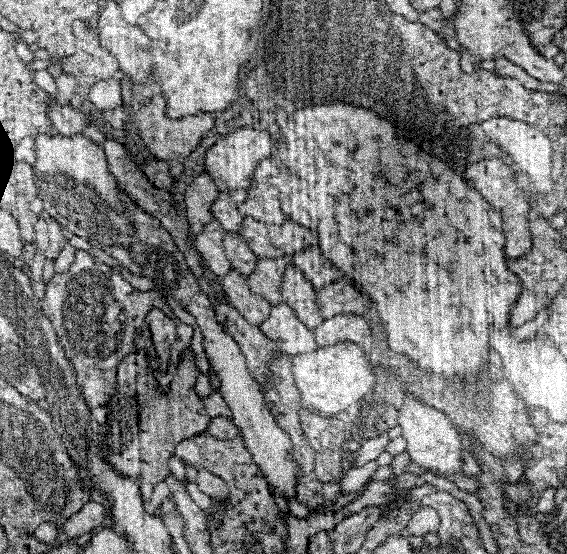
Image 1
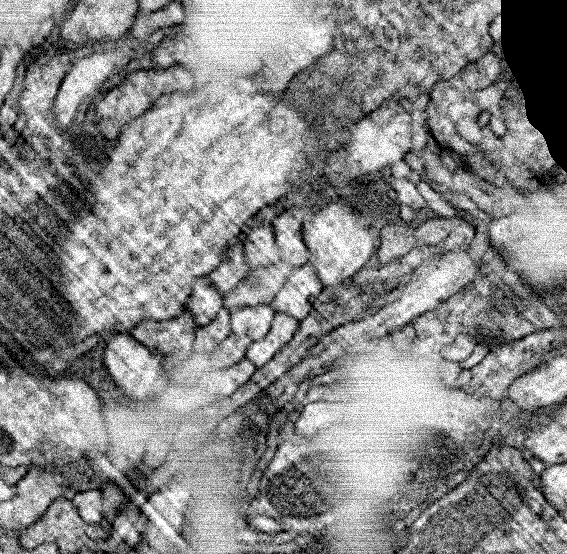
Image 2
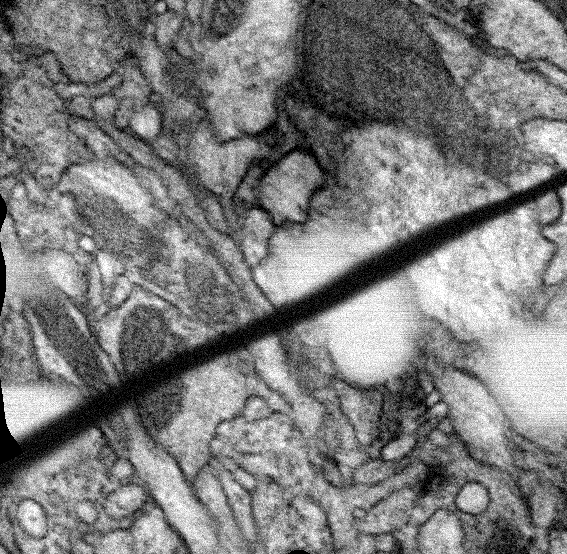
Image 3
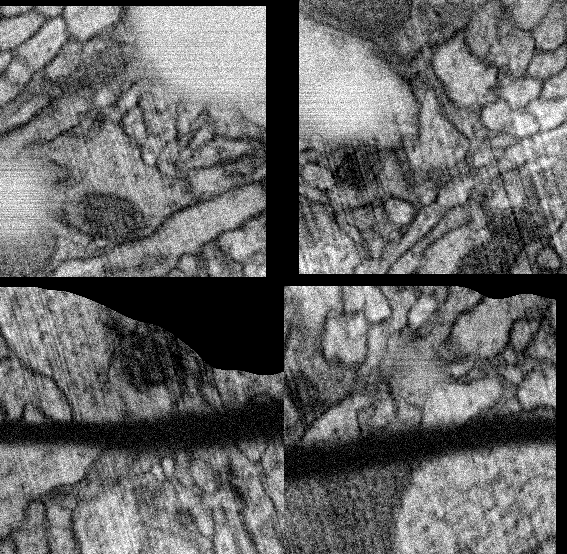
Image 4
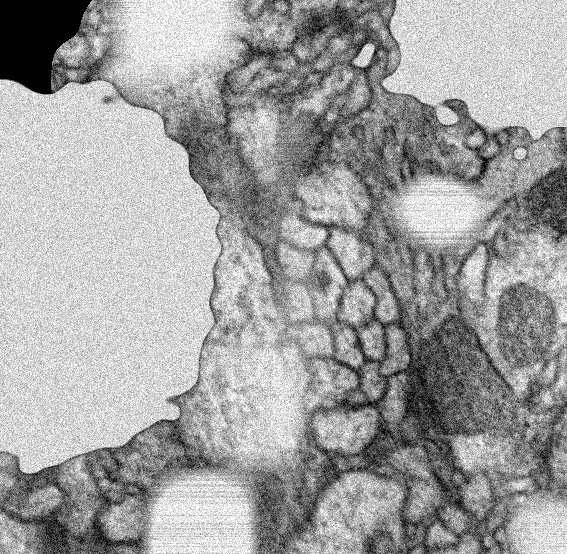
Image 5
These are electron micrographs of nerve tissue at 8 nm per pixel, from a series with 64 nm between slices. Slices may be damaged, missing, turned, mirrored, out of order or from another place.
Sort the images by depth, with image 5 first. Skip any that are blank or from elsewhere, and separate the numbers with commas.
5, 2, 1, 3, 4

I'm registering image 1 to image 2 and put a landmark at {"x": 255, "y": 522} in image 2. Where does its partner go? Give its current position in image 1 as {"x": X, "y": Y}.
{"x": 65, "y": 253}

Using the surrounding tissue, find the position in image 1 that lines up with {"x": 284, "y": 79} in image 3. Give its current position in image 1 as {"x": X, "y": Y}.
{"x": 248, "y": 64}

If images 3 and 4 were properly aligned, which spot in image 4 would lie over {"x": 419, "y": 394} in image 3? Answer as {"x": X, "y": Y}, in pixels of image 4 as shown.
{"x": 154, "y": 487}

